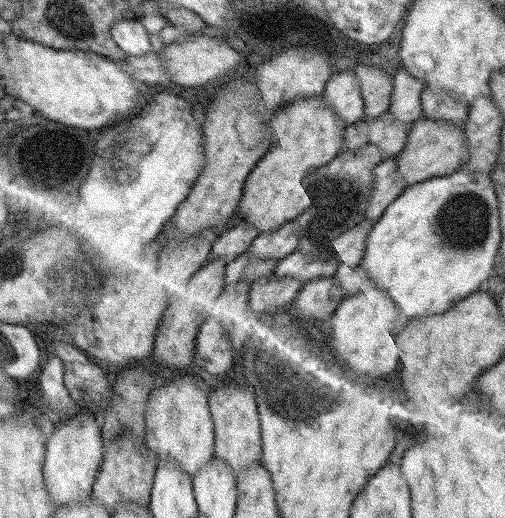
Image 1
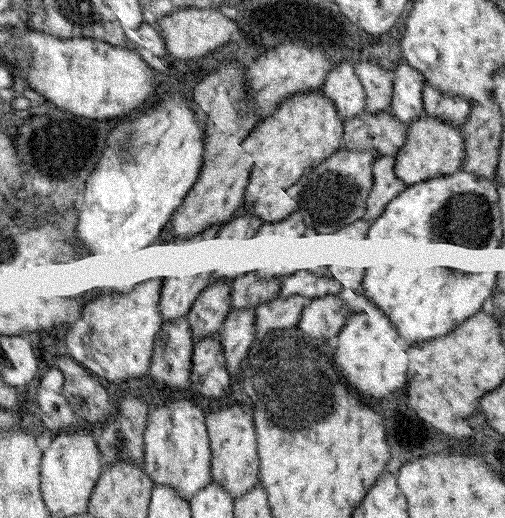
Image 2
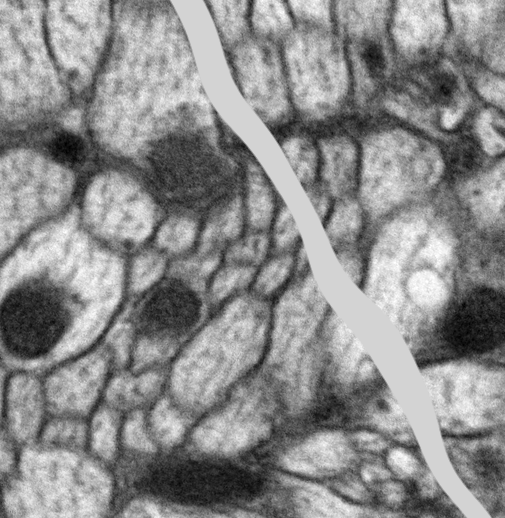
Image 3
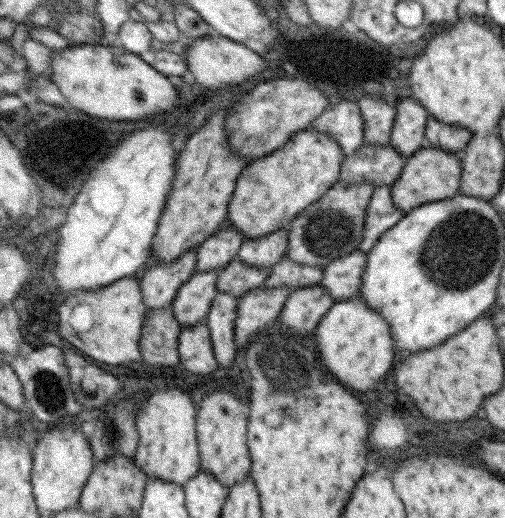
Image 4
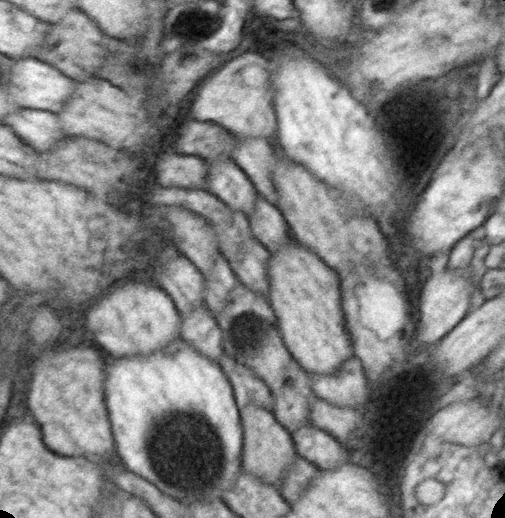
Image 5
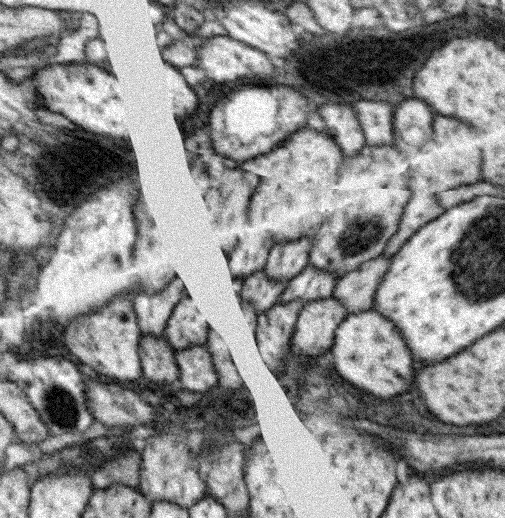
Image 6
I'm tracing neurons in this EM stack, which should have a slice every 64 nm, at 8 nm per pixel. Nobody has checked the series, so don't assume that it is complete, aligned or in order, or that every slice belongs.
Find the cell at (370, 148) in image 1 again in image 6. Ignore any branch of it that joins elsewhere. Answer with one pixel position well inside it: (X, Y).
(362, 232)

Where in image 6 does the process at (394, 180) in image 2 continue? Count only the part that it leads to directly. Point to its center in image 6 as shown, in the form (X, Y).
(423, 208)

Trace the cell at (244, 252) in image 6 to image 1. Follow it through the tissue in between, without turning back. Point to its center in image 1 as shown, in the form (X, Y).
(237, 242)

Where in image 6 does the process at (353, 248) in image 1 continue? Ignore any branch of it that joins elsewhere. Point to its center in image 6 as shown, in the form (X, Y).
(355, 291)

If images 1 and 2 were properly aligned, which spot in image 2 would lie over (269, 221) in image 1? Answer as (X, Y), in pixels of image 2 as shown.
(276, 208)

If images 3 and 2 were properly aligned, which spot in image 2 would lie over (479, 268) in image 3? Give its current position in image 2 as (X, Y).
(57, 202)

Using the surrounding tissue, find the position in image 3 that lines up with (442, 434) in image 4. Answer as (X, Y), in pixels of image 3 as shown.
(23, 128)

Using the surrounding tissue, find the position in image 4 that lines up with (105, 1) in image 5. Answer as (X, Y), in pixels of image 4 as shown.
(62, 487)

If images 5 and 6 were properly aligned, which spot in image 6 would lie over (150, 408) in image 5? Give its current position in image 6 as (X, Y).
(458, 300)

